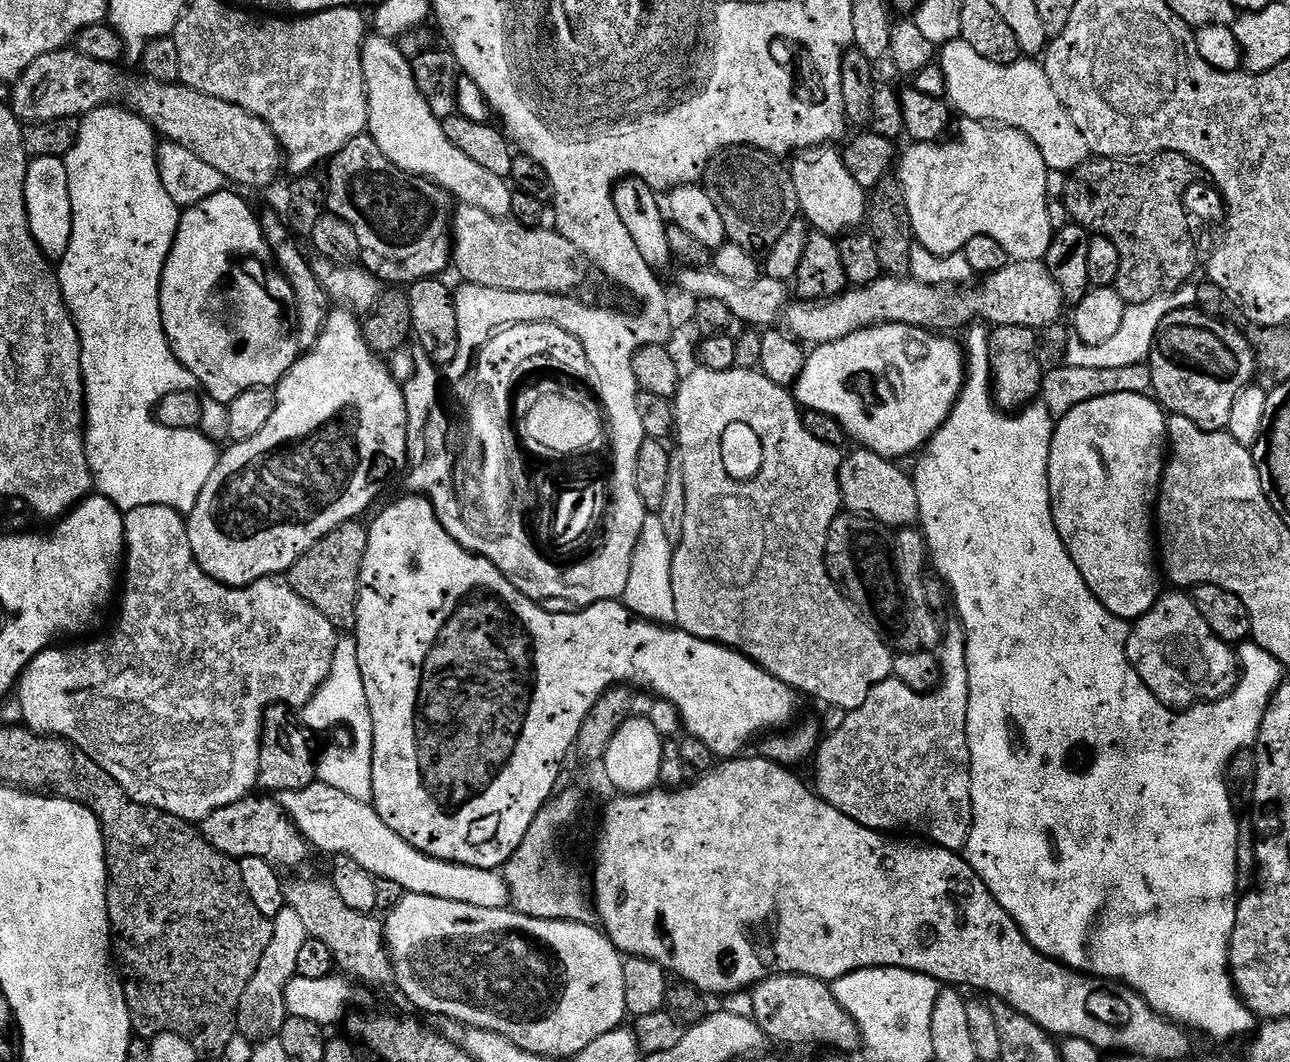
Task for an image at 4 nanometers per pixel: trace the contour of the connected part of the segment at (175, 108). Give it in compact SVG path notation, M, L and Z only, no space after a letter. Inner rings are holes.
M75 50L42 54L42 58L35 60L11 85L12 113L17 120L31 126L82 118L99 108L123 106L137 112L165 141L186 146L186 150L198 154L198 158L214 166L229 185L241 189L264 188L275 182L280 168L282 172L286 157L278 138L262 118L242 110L242 106L202 94L179 82L167 84L120 70L115 64L98 62Z

